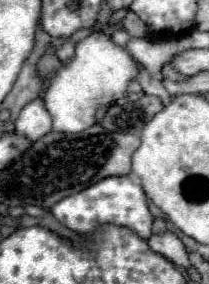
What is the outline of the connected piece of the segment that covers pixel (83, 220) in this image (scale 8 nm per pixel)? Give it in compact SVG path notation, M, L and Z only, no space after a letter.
M106 177L76 195L64 197L50 211L64 227L68 227L76 233L82 233L82 235L96 231L96 227L104 225L104 223L128 227L134 233L138 233L142 239L148 239L152 235L154 217L148 209L144 189L140 185L136 185L130 177Z

